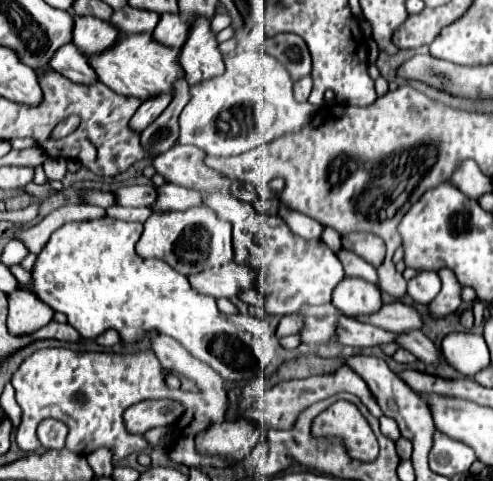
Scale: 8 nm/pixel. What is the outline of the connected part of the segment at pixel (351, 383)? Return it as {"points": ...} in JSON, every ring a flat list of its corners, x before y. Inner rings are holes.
{"points":[[342,365,336,373,322,375,322,377,308,377,308,379,294,379,294,381,280,381,280,383,276,383,274,387,266,389,266,393,256,401,256,407,250,407,246,413,243,413,243,417,254,421,257,425,262,427,263,423,266,422,270,427,274,427,274,429,290,429,290,427,294,425,294,421,296,421,296,417,298,417,298,413,300,413,302,409,306,409,306,407,310,407,312,403,322,401,322,399,326,399,326,397,330,397,330,395,342,393,342,391,356,395,356,397,368,407,368,411,370,411,376,419,382,417,382,411,380,411,380,407,378,407,374,395,370,393,368,385,366,385,364,379,362,379,360,375,356,375,348,365]]}

